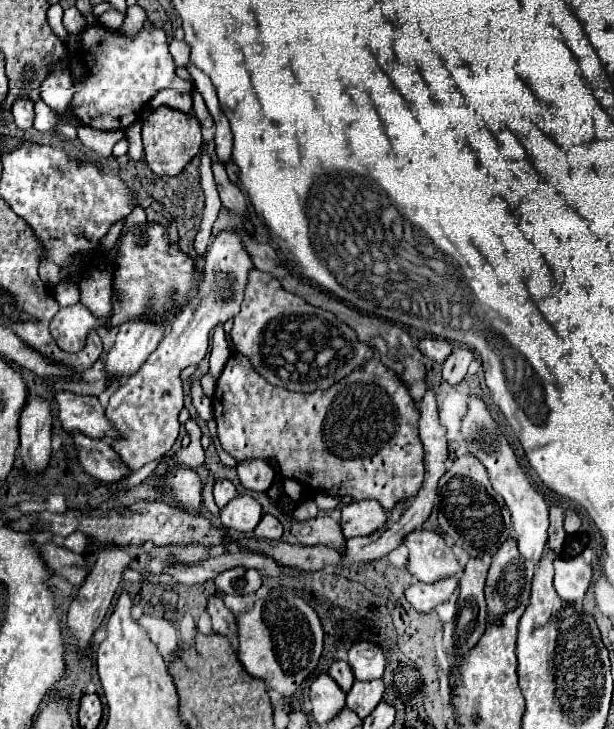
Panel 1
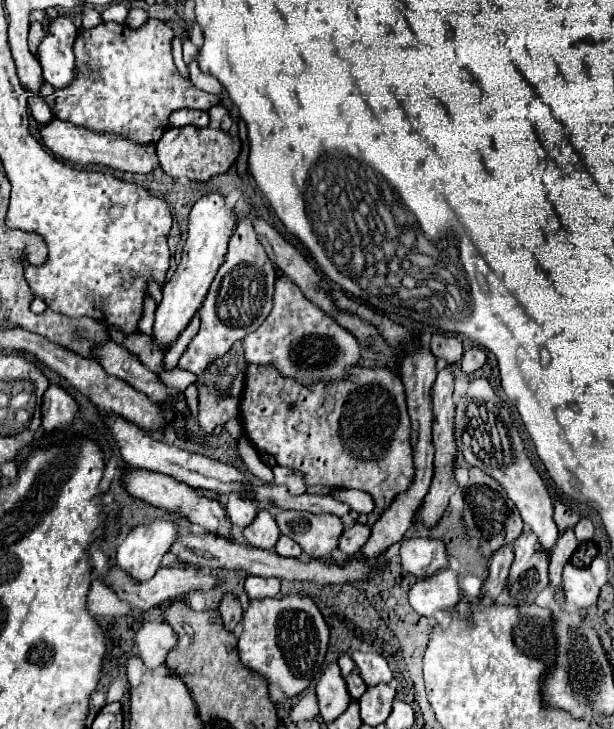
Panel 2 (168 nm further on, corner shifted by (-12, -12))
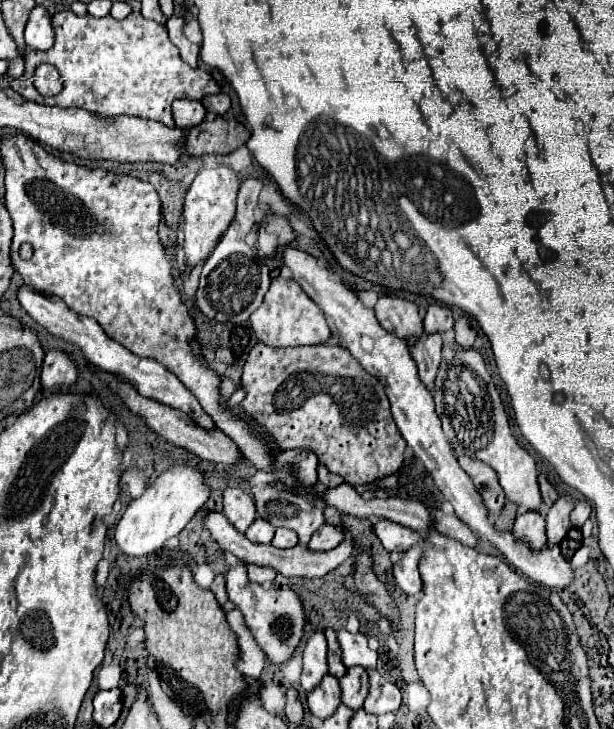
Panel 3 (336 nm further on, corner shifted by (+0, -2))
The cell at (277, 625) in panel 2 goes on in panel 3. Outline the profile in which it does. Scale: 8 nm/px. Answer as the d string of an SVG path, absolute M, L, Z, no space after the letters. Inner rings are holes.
M244 562L228 568L226 592L228 592L228 598L234 602L234 606L238 606L238 610L244 614L246 626L250 628L250 632L254 634L258 646L266 652L266 656L274 664L282 664L284 660L288 660L296 650L304 628L304 608L302 608L300 596L290 588L264 590L260 584L250 582Z

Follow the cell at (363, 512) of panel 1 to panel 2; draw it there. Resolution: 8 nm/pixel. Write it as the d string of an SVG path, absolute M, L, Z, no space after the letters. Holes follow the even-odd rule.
M356 522L352 528L348 528L348 530L342 532L338 548L340 548L344 554L348 554L348 556L358 554L360 548L366 544L370 532L372 532L372 530L370 530L368 524L360 524L360 522Z

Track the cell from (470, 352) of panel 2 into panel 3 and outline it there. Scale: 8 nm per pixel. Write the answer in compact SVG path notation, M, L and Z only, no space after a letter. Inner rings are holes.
M460 316L454 324L454 330L456 330L456 344L460 344L462 348L472 348L474 340L476 340L476 330L474 330L470 318Z

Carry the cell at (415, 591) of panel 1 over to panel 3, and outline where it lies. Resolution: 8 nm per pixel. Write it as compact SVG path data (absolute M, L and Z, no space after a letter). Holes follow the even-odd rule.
M416 544L410 550L406 550L402 558L394 564L396 582L406 594L418 594L422 590L422 578L418 572L420 556L422 556L422 544Z

